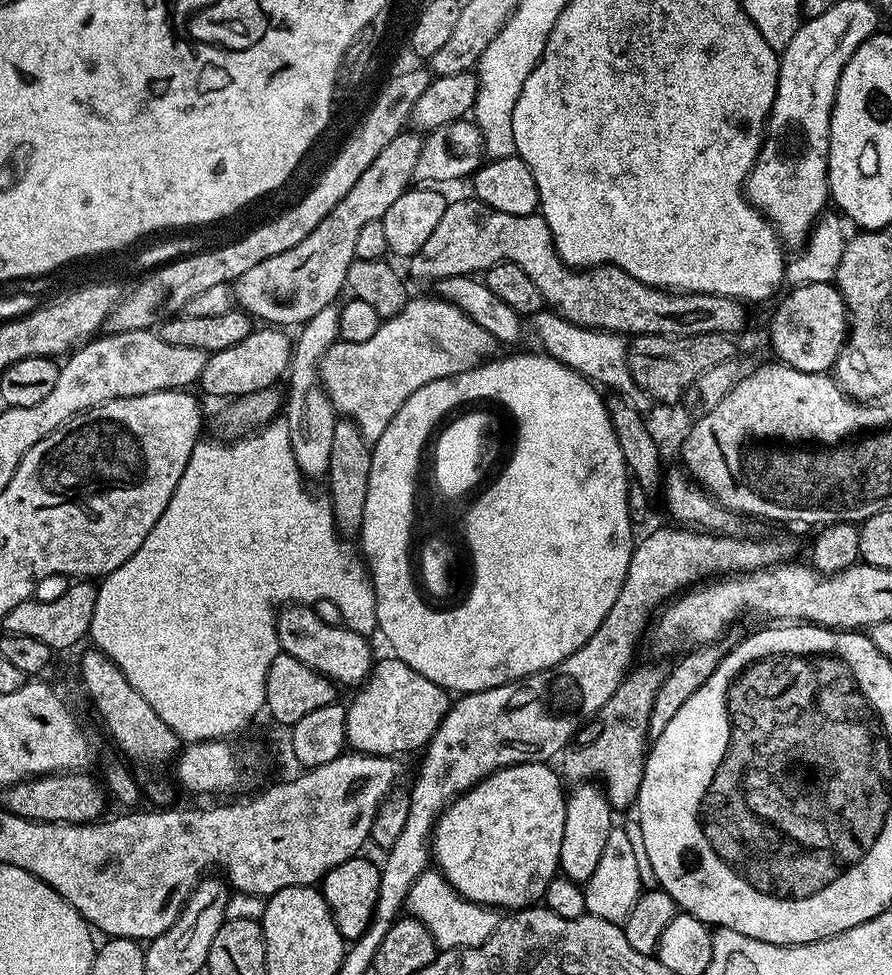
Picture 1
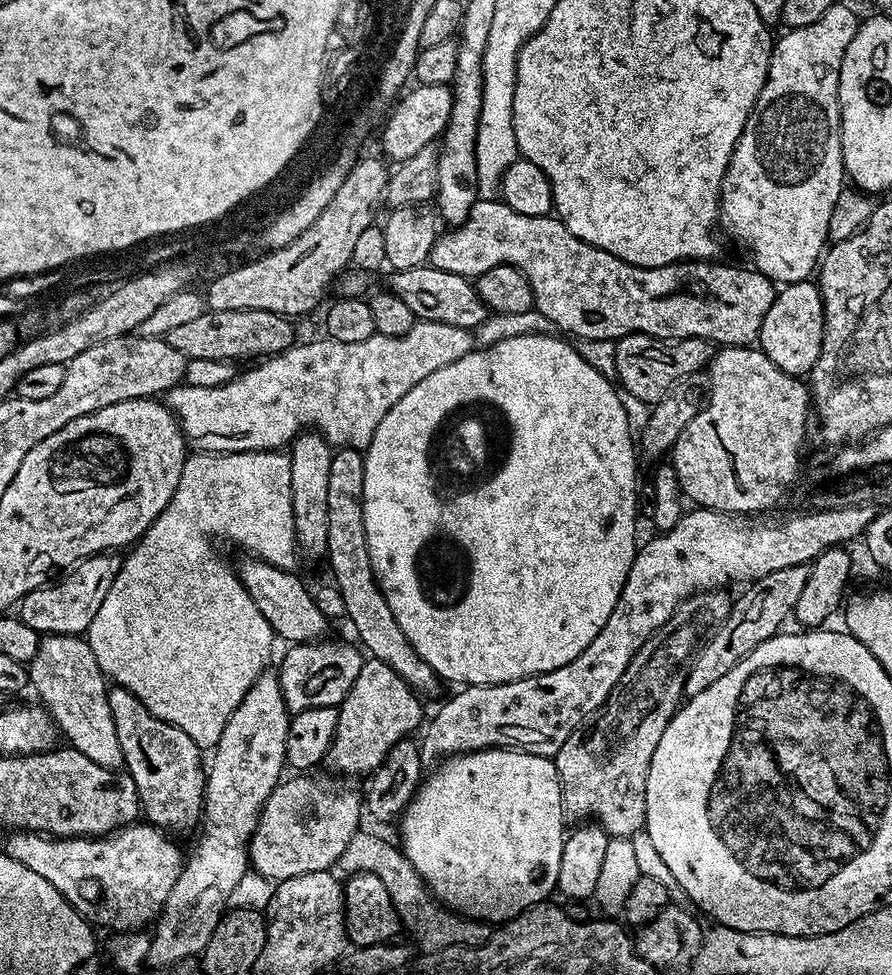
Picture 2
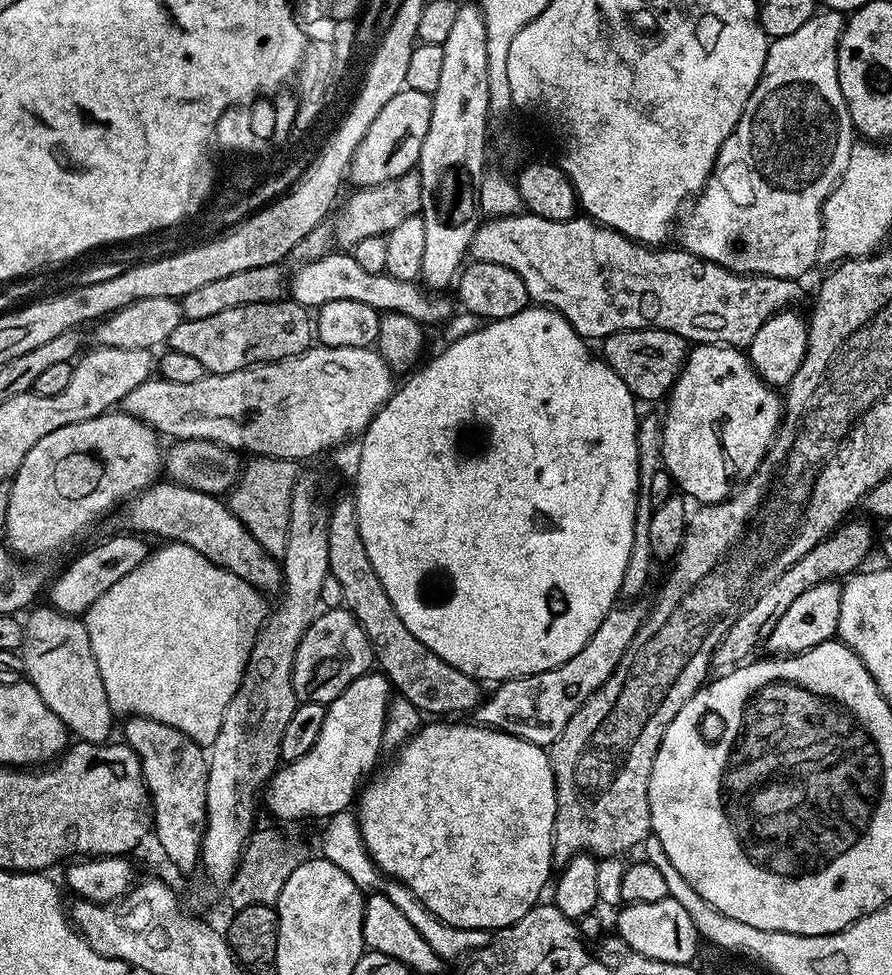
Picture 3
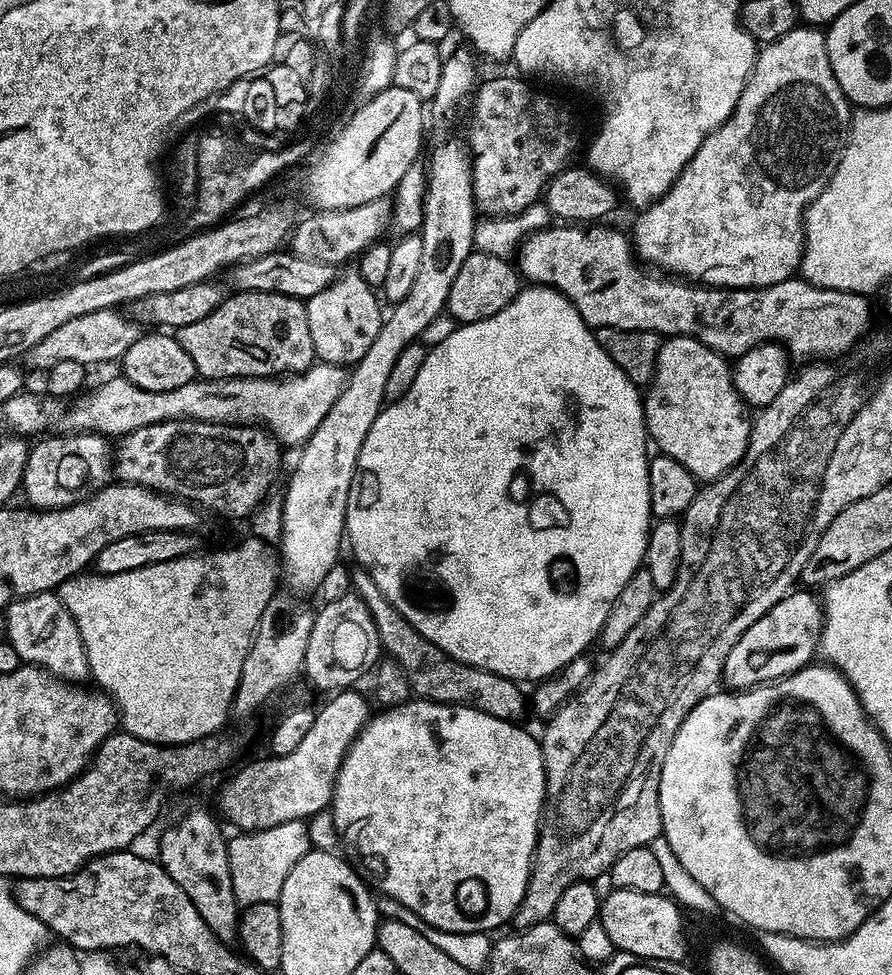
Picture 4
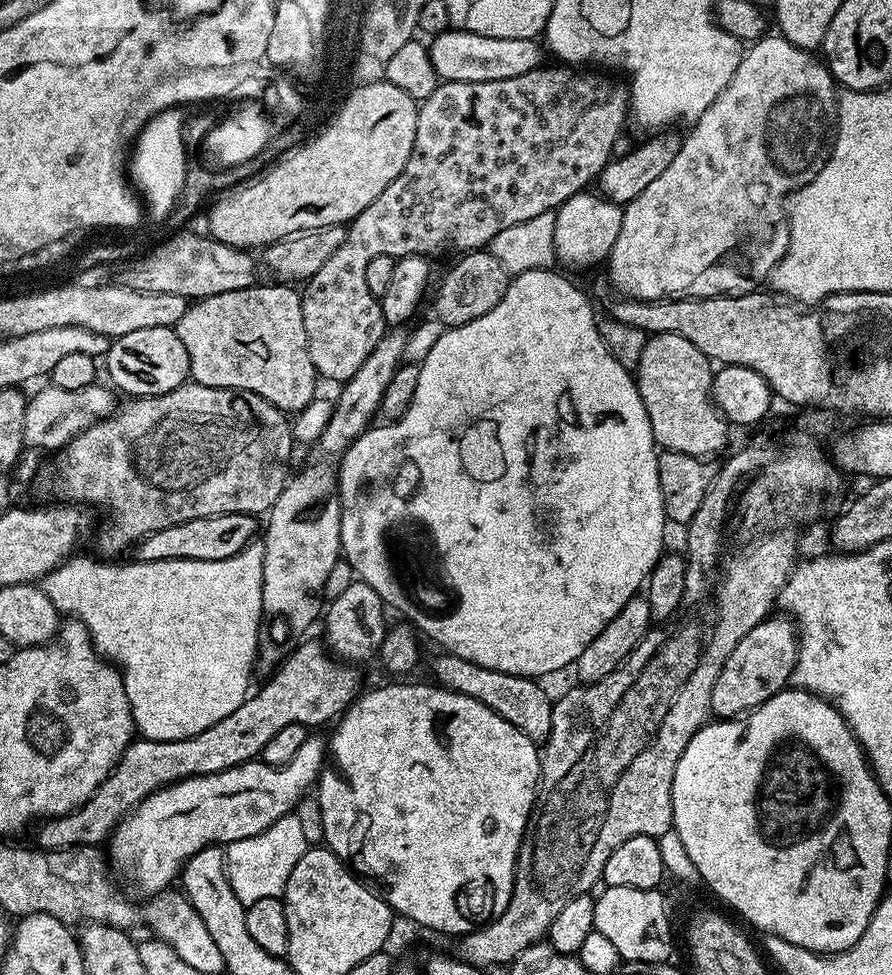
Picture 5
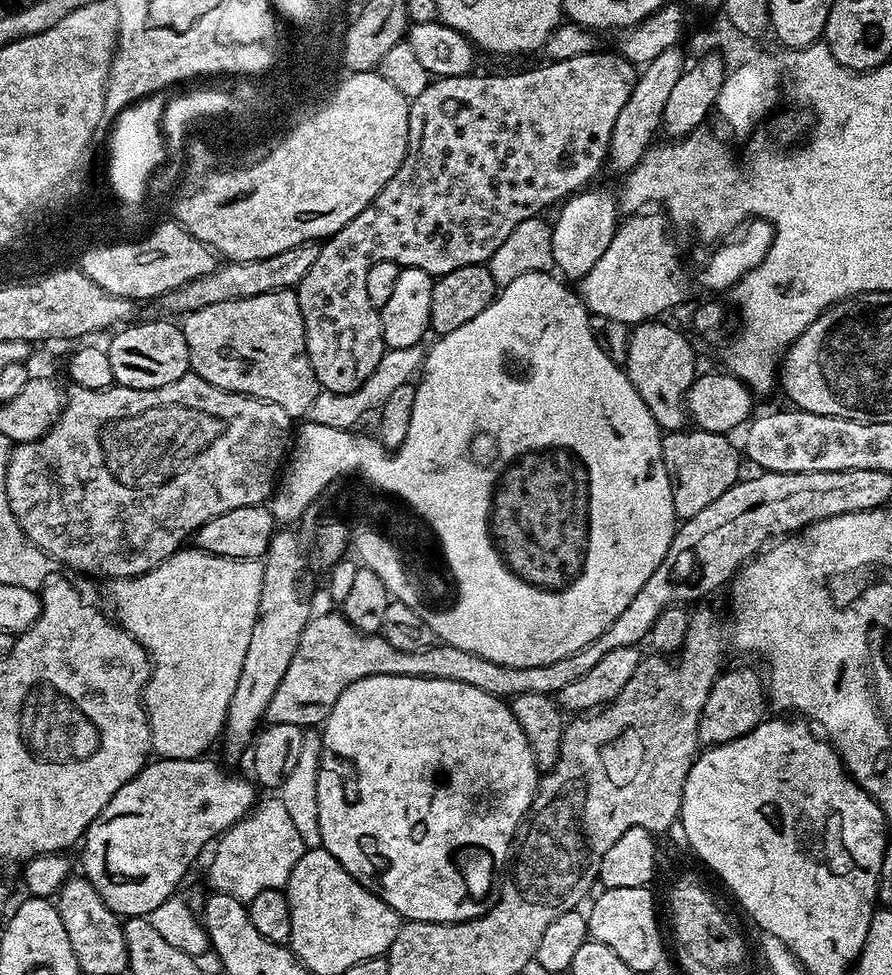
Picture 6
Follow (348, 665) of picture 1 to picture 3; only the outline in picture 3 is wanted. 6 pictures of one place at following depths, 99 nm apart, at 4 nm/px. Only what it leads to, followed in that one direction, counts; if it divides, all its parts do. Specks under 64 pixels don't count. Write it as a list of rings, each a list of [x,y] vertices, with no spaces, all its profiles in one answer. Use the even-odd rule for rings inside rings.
[[[175,482],[167,483],[154,483],[127,501],[115,513],[114,519],[120,527],[117,529],[124,534],[139,534],[145,538],[161,536],[161,541],[185,544],[262,593],[281,591],[284,583],[281,561],[261,546],[221,497]]]

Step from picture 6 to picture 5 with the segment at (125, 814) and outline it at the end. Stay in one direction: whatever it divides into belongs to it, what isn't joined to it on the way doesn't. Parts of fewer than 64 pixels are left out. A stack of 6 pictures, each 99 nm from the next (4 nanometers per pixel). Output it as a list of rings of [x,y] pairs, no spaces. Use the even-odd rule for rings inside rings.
[[[312,734],[306,742],[302,742],[298,754],[290,758],[290,762],[283,764],[281,768],[265,764],[263,759],[257,758],[247,760],[237,768],[222,770],[218,774],[191,776],[179,780],[177,784],[167,784],[166,787],[146,797],[112,831],[112,835],[106,841],[107,859],[115,871],[117,868],[138,891],[145,892],[143,895],[151,898],[157,892],[165,891],[171,885],[168,883],[179,877],[184,870],[185,862],[194,854],[198,854],[198,850],[213,845],[227,846],[235,840],[262,834],[272,823],[278,822],[288,813],[295,813],[297,804],[309,795],[310,789],[319,781],[324,756],[326,760],[325,741],[323,744],[316,734]]]

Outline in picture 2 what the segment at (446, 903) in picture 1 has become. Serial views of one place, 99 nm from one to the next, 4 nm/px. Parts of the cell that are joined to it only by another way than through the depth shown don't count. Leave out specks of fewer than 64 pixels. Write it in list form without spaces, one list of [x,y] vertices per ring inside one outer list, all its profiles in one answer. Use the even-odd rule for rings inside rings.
[[[361,830],[353,834],[346,850],[342,850],[342,858],[338,865],[344,874],[353,872],[369,872],[375,874],[390,893],[390,902],[394,902],[394,910],[398,910],[403,927],[408,928],[424,944],[432,948],[455,950],[461,946],[476,948],[485,944],[492,937],[493,925],[482,920],[469,920],[451,908],[445,908],[424,884],[424,879],[410,866],[408,859],[395,843],[383,840],[372,832]]]

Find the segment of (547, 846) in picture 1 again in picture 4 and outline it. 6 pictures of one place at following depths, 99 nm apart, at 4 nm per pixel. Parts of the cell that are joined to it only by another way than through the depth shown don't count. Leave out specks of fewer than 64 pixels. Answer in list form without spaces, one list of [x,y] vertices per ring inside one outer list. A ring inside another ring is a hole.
[[[410,698],[405,704],[398,704],[394,708],[384,708],[377,716],[375,713],[344,756],[330,805],[343,855],[356,869],[361,880],[371,885],[381,897],[397,900],[403,908],[418,914],[422,922],[430,922],[430,926],[438,930],[492,934],[495,928],[502,927],[507,920],[509,923],[520,909],[526,894],[532,873],[532,855],[536,852],[536,839],[540,833],[540,817],[544,810],[544,755],[539,739],[520,726],[519,723],[494,718],[470,706],[435,704],[432,700],[419,698]]]

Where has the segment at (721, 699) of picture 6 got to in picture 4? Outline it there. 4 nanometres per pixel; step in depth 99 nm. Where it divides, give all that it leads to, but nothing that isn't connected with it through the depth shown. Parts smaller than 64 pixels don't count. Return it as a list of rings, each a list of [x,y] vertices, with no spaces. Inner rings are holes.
[[[811,591],[789,592],[767,614],[758,618],[758,622],[754,622],[754,626],[750,626],[750,630],[738,638],[738,642],[734,642],[734,650],[726,654],[722,673],[725,689],[743,690],[756,688],[760,684],[771,684],[813,663],[824,629],[824,610],[821,601],[817,597],[815,600],[808,592]]]

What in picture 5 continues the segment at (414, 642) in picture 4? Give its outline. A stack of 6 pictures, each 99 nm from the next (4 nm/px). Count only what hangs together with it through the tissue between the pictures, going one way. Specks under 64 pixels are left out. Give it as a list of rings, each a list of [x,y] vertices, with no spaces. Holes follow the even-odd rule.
[[[439,654],[432,660],[432,676],[439,687],[448,688],[452,692],[458,694],[466,694],[466,698],[474,698],[478,702],[482,702],[486,706],[490,706],[490,710],[494,710],[494,714],[498,714],[502,718],[506,718],[506,722],[510,722],[510,726],[514,726],[518,730],[522,730],[522,734],[526,734],[526,738],[530,738],[533,744],[540,746],[548,739],[552,723],[554,722],[554,714],[552,713],[553,697],[548,697],[548,692],[543,688],[539,679],[531,676],[515,676],[514,674],[506,674],[498,670],[490,670],[486,666],[478,666],[474,662],[470,662],[466,658],[458,658],[451,654]]]

